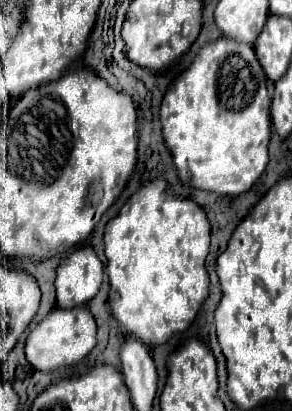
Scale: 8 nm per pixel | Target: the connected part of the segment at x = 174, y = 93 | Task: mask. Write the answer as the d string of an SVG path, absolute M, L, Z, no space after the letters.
M229 38L207 42L191 66L167 88L159 120L179 178L199 190L237 196L263 174L269 156L271 98L255 50Z

